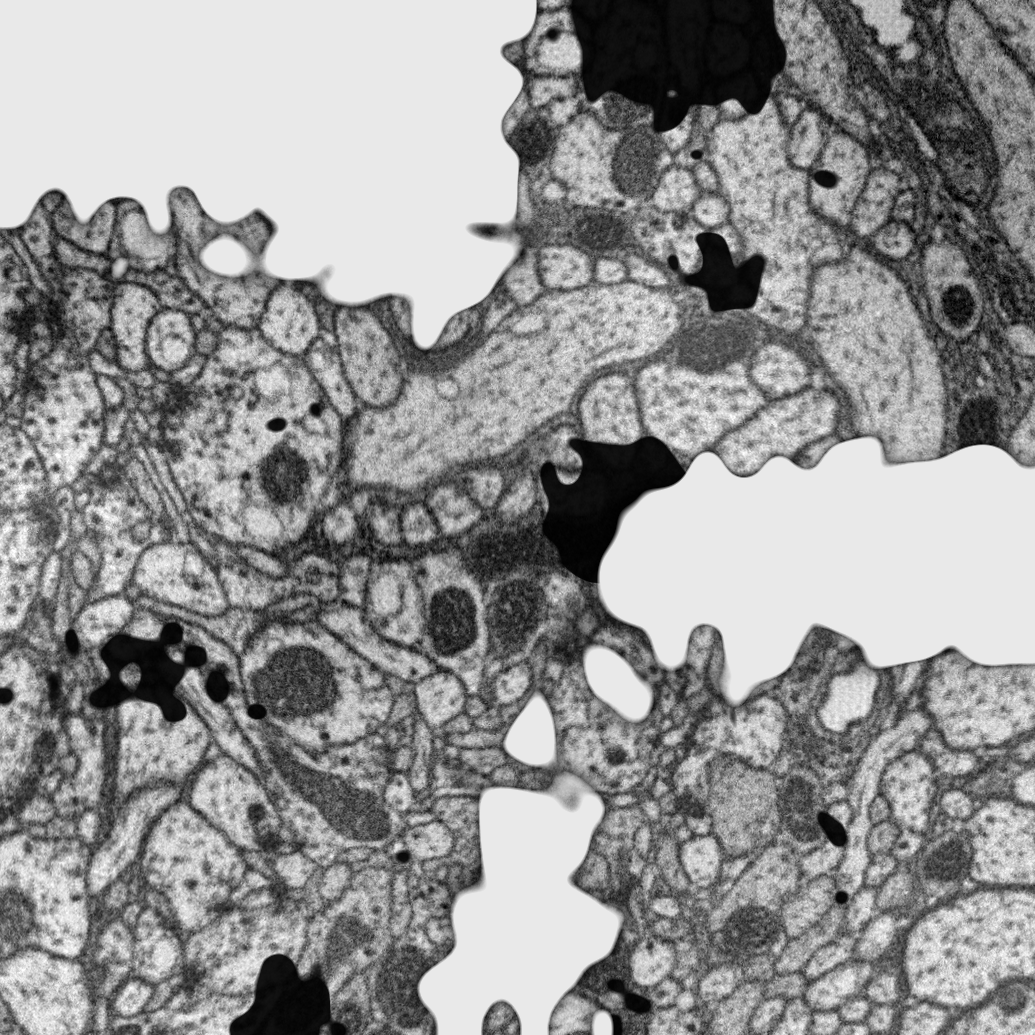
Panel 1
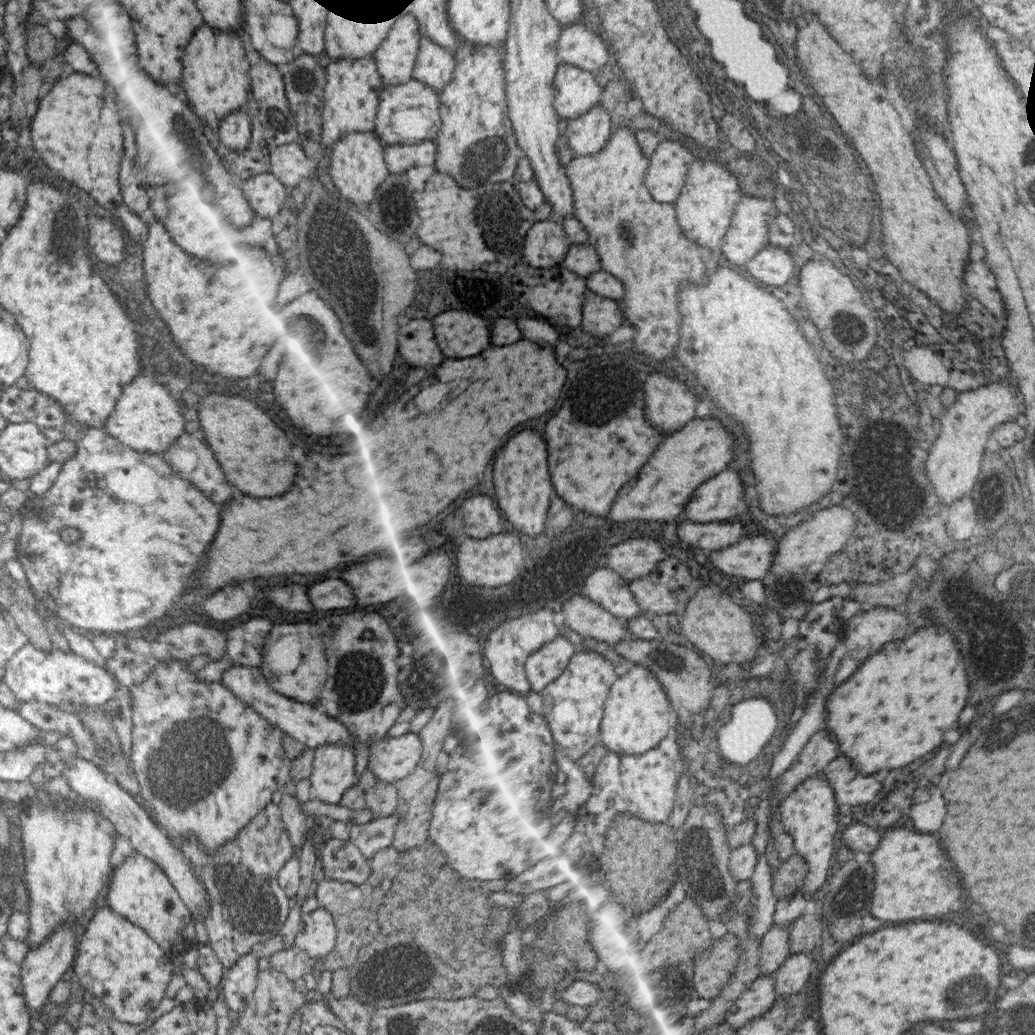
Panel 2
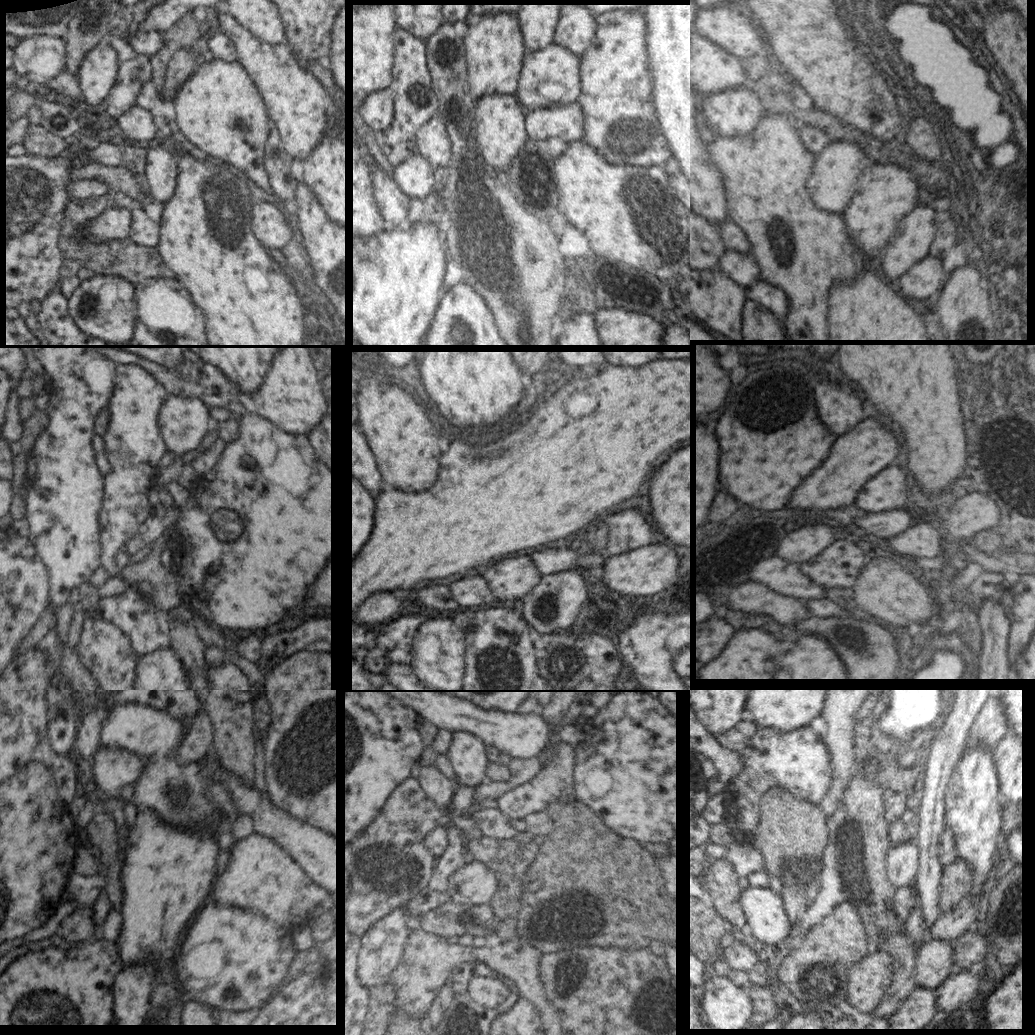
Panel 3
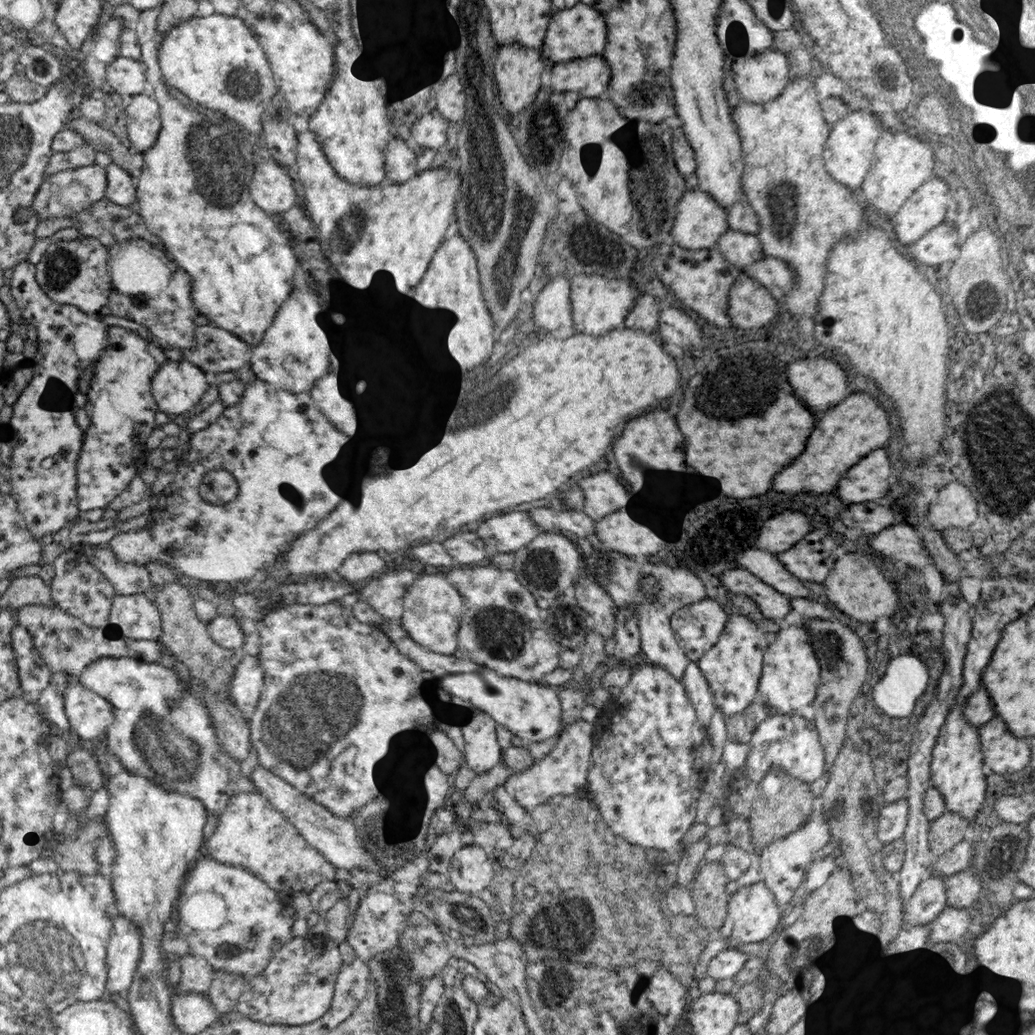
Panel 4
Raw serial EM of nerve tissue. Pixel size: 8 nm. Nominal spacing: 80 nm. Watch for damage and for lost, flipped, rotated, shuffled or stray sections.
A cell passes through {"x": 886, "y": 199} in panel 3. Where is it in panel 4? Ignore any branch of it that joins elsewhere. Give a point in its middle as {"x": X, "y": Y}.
{"x": 903, "y": 163}

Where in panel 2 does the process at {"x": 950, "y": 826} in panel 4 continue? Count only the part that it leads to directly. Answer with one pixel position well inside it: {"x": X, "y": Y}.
{"x": 792, "y": 872}

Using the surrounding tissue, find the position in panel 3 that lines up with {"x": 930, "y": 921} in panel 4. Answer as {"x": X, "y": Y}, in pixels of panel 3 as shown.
{"x": 945, "y": 978}

